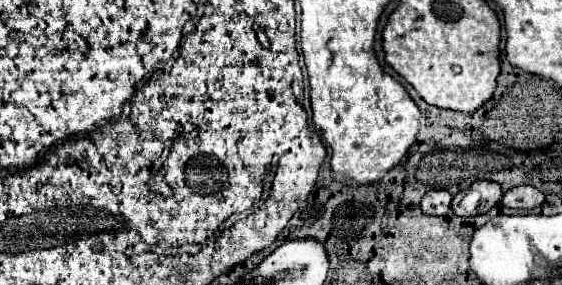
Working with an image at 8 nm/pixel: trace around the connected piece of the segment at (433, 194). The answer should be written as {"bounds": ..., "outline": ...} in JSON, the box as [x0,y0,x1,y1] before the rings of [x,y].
{"bounds":[420,190,452,216],"outline":[[[430,190],[424,194],[420,208],[428,216],[442,216],[450,210],[450,202],[452,202],[452,196],[446,190]]]}

